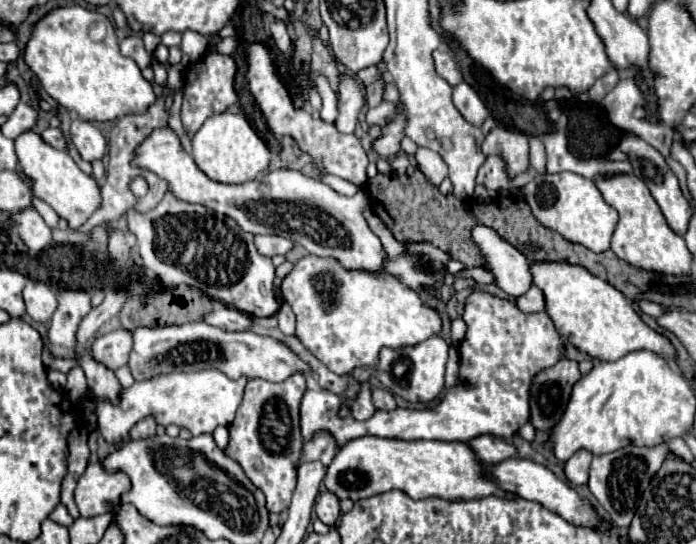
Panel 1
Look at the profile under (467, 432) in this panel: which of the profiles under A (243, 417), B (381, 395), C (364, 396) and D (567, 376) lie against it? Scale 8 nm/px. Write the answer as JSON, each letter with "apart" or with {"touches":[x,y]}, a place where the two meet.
{"A":{"touches":[299,415]},"B":{"touches":[386,409]},"C":{"touches":[362,420]},"D":{"touches":[532,383]}}

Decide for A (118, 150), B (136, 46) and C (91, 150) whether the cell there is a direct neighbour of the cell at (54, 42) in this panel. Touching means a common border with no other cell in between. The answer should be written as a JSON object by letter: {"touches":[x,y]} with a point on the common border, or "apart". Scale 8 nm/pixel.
{"A":{"touches":[139,112]},"B":{"touches":[127,56]},"C":{"touches":[83,119]}}

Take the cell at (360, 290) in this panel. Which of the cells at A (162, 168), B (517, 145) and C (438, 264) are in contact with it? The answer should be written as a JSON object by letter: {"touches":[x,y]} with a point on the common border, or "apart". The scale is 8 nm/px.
{"A":{"touches":[347,268]},"B":"apart","C":{"touches":[400,280]}}

